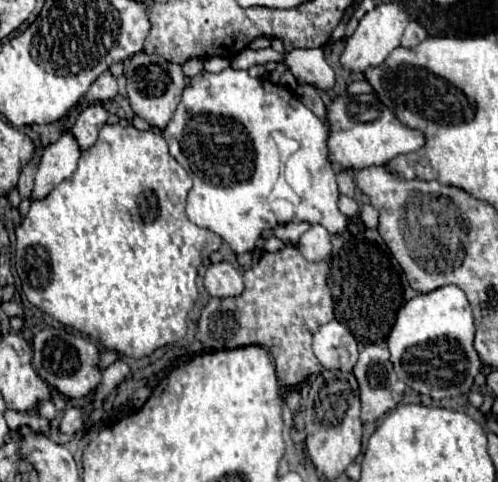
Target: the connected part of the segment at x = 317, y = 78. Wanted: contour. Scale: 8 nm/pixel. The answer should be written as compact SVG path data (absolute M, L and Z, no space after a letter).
M323 48L291 50L283 60L299 84L311 84L317 90L335 86L335 72L323 56Z

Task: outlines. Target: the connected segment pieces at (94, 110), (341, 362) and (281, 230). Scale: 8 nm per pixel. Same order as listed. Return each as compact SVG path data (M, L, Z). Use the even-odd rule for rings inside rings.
M91 104L77 116L77 120L69 128L69 132L71 132L71 136L75 136L79 148L85 152L87 148L91 148L95 144L99 126L103 126L105 122L107 122L107 110L103 108L103 104Z
M337 320L323 324L313 336L313 352L325 370L351 372L357 362L357 342Z
M285 224L285 226L279 226L279 228L267 230L267 232L263 232L261 236L263 236L263 238L271 238L271 236L275 236L275 238L281 238L283 242L289 240L291 244L297 244L299 236L301 236L307 228L309 228L309 224Z

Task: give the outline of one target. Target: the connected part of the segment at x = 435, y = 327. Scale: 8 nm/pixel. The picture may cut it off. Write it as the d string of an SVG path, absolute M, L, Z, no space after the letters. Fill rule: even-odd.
M443 286L409 300L397 314L389 334L395 374L413 390L433 400L469 394L482 363L473 348L473 310L457 286Z

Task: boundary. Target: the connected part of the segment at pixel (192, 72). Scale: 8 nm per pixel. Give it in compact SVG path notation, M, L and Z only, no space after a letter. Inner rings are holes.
M197 58L187 60L187 62L183 64L183 72L185 72L185 76L187 76L187 78L197 76L199 72L203 72L203 60L197 60Z

